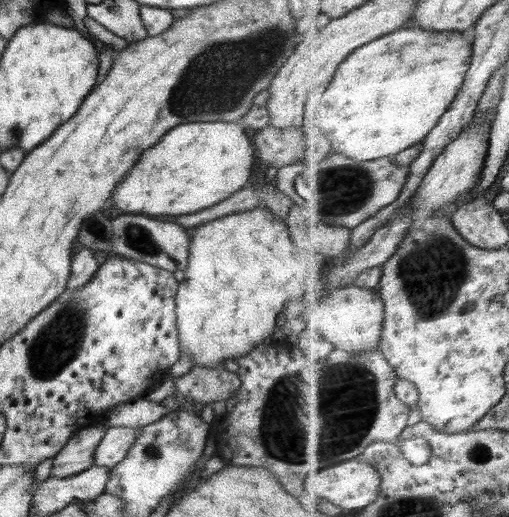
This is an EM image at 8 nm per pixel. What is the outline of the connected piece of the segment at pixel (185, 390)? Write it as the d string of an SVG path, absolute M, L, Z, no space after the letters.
M194 366L190 372L176 378L175 393L191 397L195 401L211 404L215 401L226 401L237 393L241 379L236 372L218 368Z

